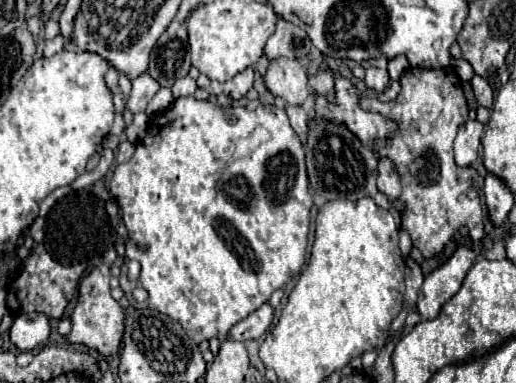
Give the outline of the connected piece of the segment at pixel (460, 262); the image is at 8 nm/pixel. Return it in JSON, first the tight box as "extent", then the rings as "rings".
{"extent":[417,247,475,319],"rings":[[[459,247],[447,263],[425,277],[417,299],[417,311],[421,319],[435,319],[435,315],[439,315],[443,303],[447,303],[447,299],[459,291],[473,261],[475,253],[467,247]]]}

